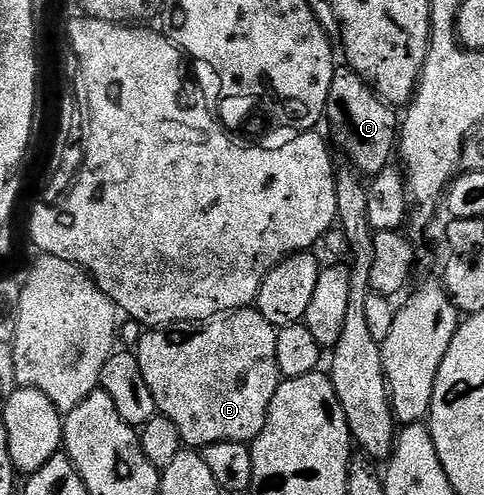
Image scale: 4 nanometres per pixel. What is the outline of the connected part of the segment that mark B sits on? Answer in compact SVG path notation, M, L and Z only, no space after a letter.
M244 307L240 311L229 311L217 318L207 320L191 329L148 329L143 332L140 343L134 348L134 354L138 365L142 365L142 377L146 377L146 385L150 393L154 393L156 410L164 415L178 428L181 444L188 449L203 449L221 443L222 441L234 441L235 443L251 444L262 433L266 425L266 417L270 409L270 401L274 401L274 393L282 381L278 369L278 357L276 356L276 333L277 328L262 317L262 313L252 307Z

